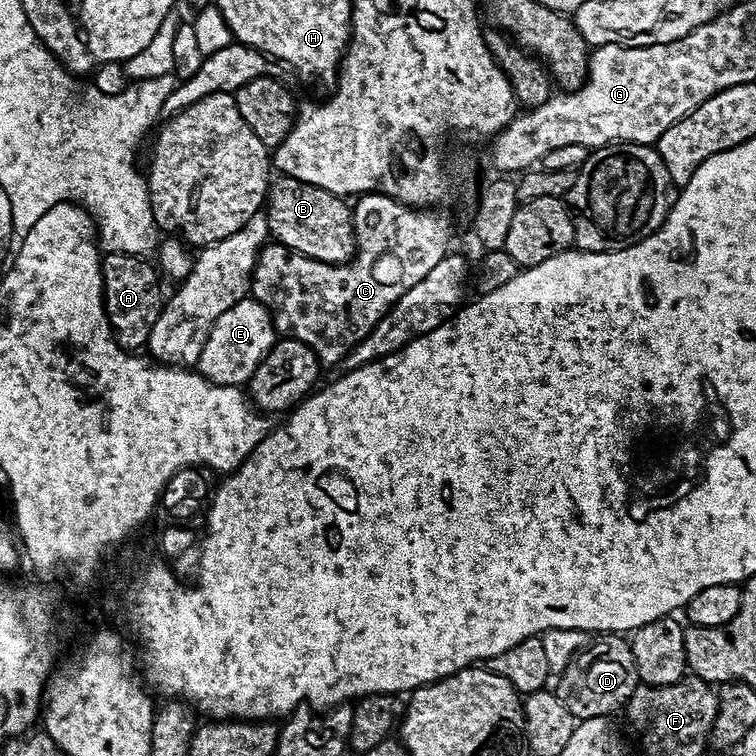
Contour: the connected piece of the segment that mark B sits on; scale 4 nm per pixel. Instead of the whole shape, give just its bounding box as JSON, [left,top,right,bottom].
[266,175,356,264]

